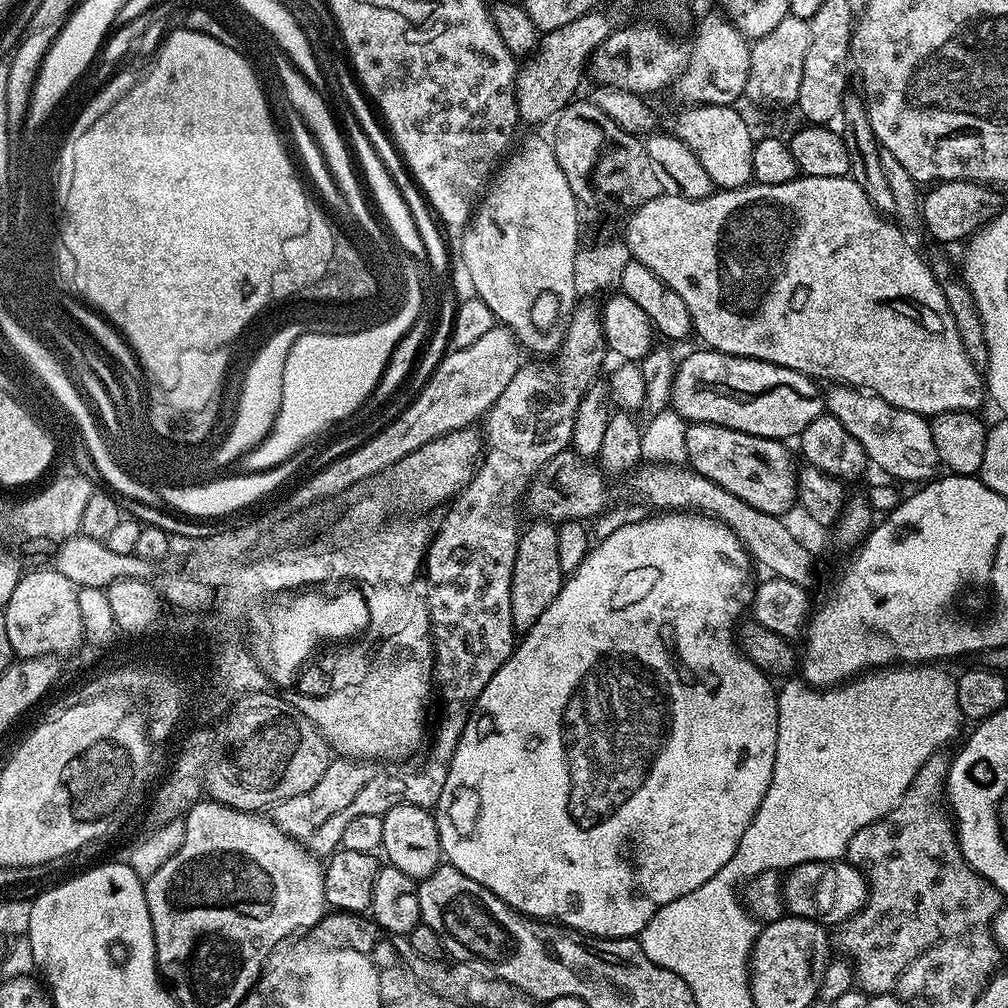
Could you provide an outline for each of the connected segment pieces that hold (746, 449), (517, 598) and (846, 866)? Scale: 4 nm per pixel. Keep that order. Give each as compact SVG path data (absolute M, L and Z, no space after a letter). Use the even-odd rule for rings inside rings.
M692 422L686 430L687 463L694 471L755 509L778 517L797 503L798 470L792 466L792 456L784 447L779 440L767 440L717 424Z
M536 522L521 533L511 582L511 616L517 631L530 629L560 593L564 573L558 557L557 532L554 524Z
M815 860L800 863L785 877L785 909L794 916L818 921L825 926L841 925L864 908L868 900L868 882L859 868L846 860Z

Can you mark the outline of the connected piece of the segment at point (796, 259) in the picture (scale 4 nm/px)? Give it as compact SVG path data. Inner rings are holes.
M803 174L797 175L795 180L790 182L782 182L781 184L757 184L755 182L744 185L743 188L726 188L723 190L713 190L710 195L703 196L697 200L691 200L679 194L665 194L654 198L650 202L646 202L646 206L639 209L631 217L632 220L628 224L628 236L626 243L629 248L644 252L642 261L654 275L657 276L666 286L672 291L676 291L681 296L682 302L686 302L686 306L690 310L690 318L692 319L692 327L695 335L701 336L705 340L707 347L714 352L725 352L731 356L745 356L751 360L765 360L771 364L777 364L783 368L789 368L795 372L801 372L807 376L811 376L817 382L825 382L824 380L832 380L833 385L847 386L857 390L870 392L874 396L880 396L887 404L898 406L902 410L910 410L916 412L919 416L931 418L938 415L939 412L976 412L979 409L979 404L986 400L986 380L982 375L981 369L974 366L974 362L970 360L970 354L966 350L966 346L960 337L958 326L954 322L954 314L950 310L948 301L949 293L936 281L936 275L932 273L932 269L928 267L928 261L923 255L920 256L912 249L912 244L892 225L891 219L885 218L876 211L876 208L870 202L870 198L866 198L866 194L862 190L862 186L858 186L858 182L852 179L851 175L839 176L838 178L814 178Z

